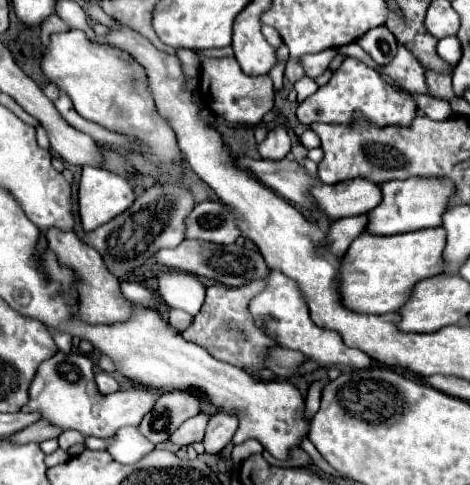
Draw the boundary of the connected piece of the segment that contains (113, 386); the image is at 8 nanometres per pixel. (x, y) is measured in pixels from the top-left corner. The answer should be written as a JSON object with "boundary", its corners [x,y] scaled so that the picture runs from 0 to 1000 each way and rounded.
{"boundary":[[[206,769],[202,773],[202,786],[206,786],[206,798],[211,798],[211,806],[215,810],[223,810],[223,814],[232,814],[232,810],[245,810],[249,802],[253,802],[253,790],[232,773],[232,769]]]}

